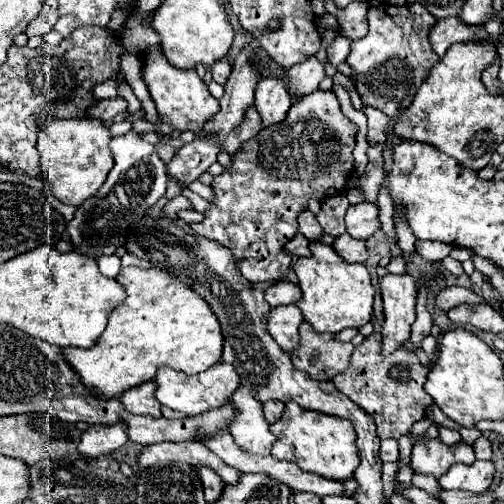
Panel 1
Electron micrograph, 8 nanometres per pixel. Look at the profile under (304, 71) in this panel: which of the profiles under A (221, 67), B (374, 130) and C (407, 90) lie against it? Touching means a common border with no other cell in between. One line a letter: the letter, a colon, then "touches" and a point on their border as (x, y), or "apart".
A: apart
B: apart
C: apart

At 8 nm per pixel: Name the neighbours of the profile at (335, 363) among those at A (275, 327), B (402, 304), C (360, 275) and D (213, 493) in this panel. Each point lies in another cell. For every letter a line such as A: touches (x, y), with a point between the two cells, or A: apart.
A: touches (299, 336)
B: apart
C: touches (317, 331)
D: apart

